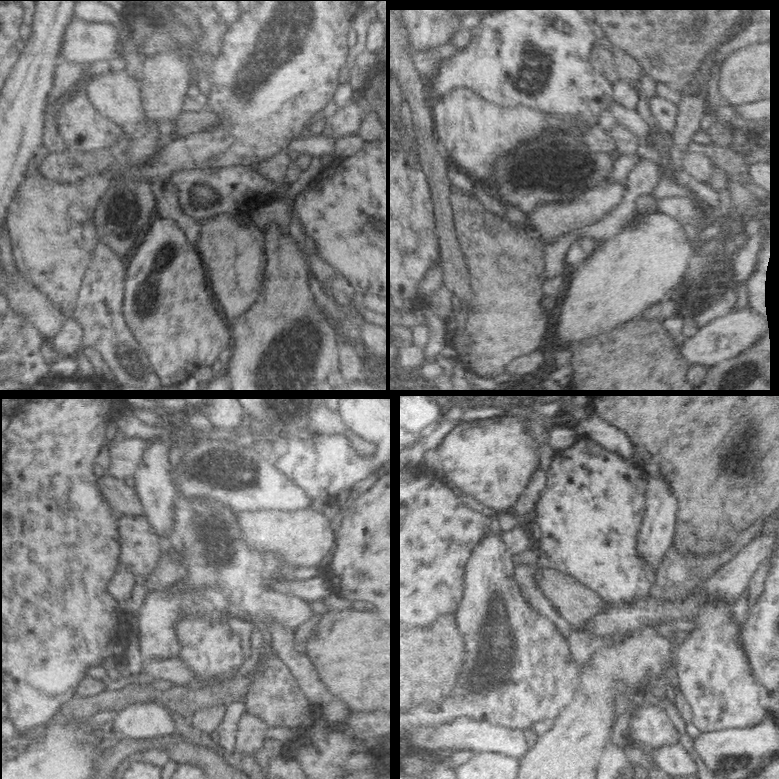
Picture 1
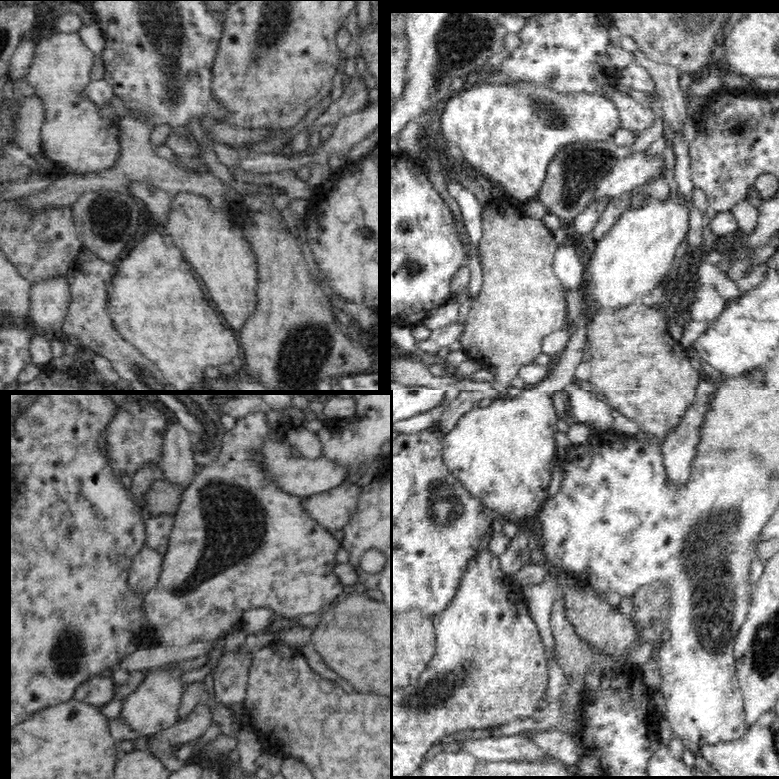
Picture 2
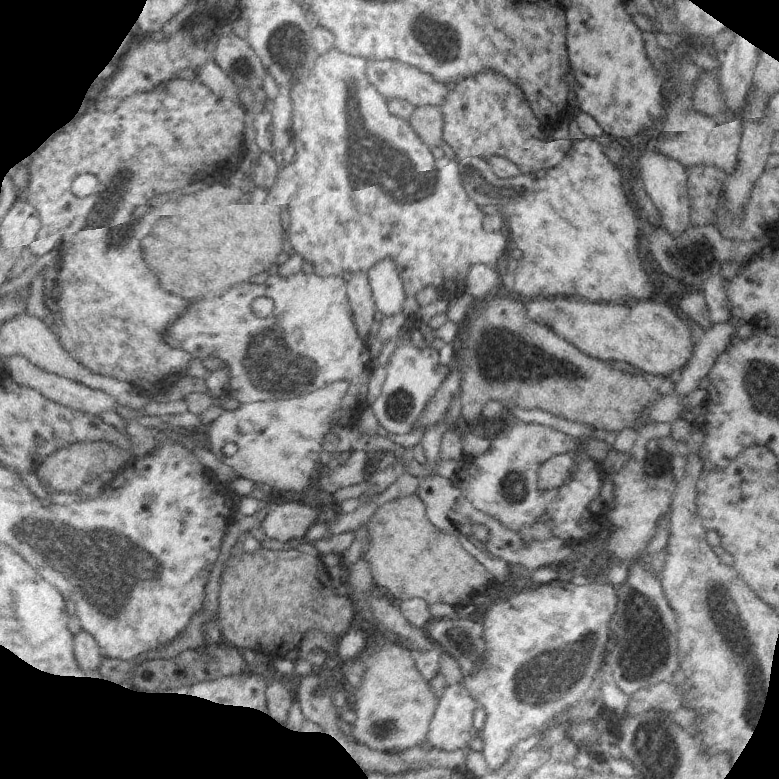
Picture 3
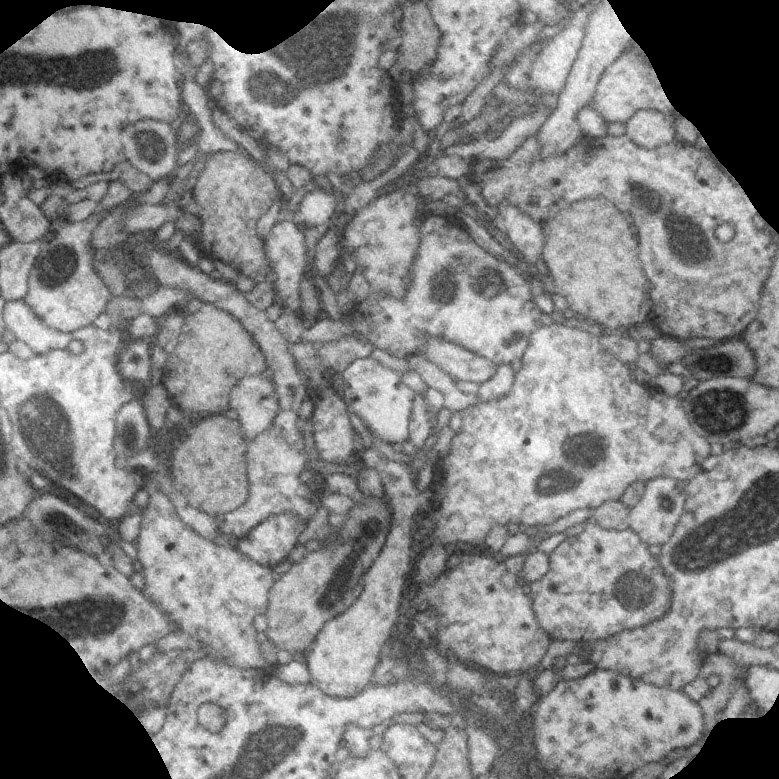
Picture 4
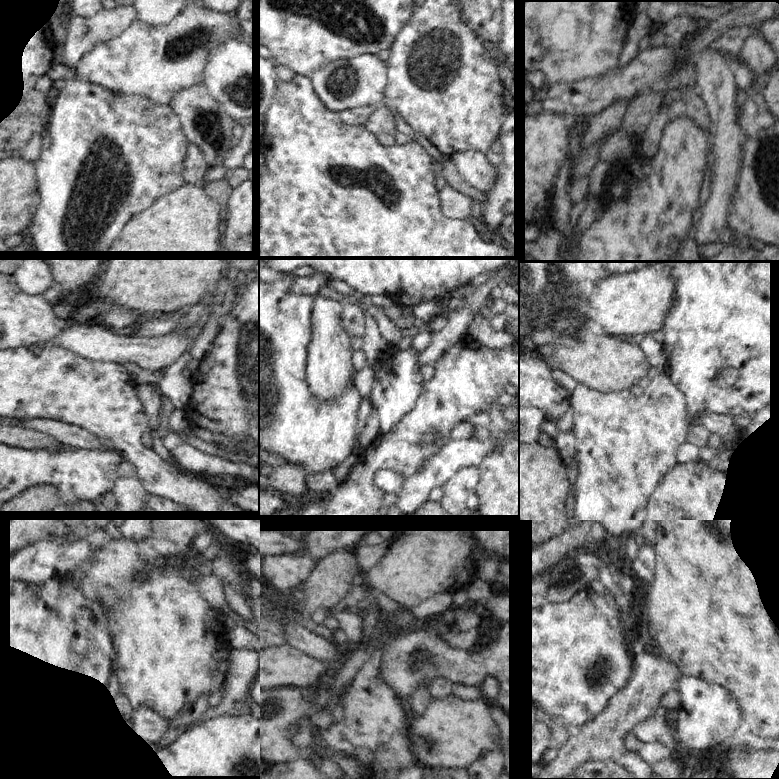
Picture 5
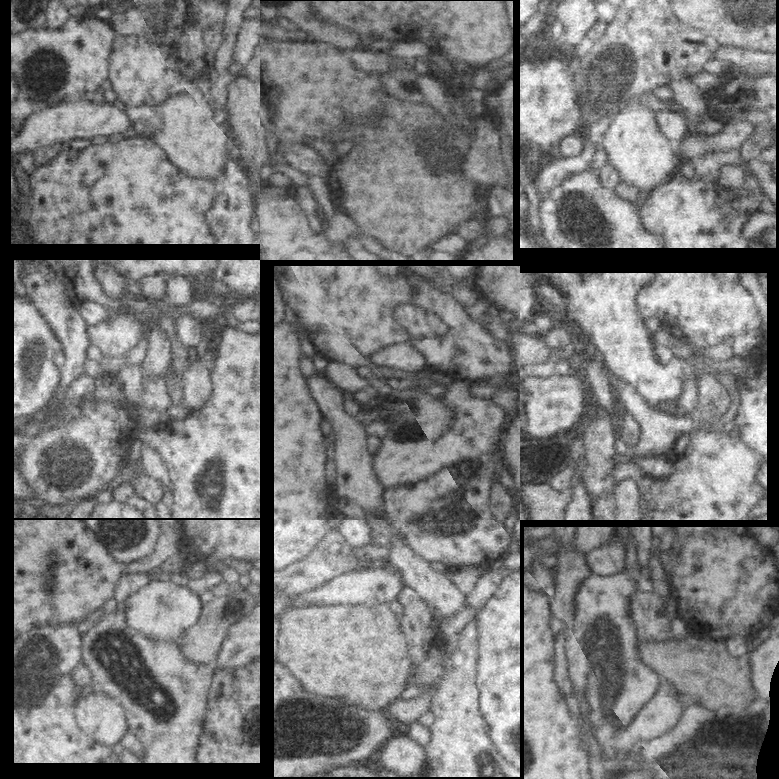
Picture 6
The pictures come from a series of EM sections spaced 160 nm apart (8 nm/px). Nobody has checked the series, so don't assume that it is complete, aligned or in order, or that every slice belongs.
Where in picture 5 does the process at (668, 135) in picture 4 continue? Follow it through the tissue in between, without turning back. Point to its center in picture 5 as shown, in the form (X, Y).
(34, 277)

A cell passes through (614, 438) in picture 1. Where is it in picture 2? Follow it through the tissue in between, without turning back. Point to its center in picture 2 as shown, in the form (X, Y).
(585, 408)

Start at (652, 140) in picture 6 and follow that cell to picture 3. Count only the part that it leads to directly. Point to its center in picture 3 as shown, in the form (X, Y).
(395, 709)

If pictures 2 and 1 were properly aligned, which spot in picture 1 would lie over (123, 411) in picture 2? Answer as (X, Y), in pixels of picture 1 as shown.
(102, 416)

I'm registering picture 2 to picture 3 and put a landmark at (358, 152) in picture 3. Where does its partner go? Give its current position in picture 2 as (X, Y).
(228, 545)

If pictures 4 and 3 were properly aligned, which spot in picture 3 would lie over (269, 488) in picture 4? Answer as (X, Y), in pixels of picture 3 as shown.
(527, 482)

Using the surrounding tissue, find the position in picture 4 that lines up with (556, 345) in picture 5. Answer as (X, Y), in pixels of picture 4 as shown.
(329, 581)

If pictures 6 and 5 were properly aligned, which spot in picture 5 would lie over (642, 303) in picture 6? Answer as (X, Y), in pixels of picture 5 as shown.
(348, 699)

